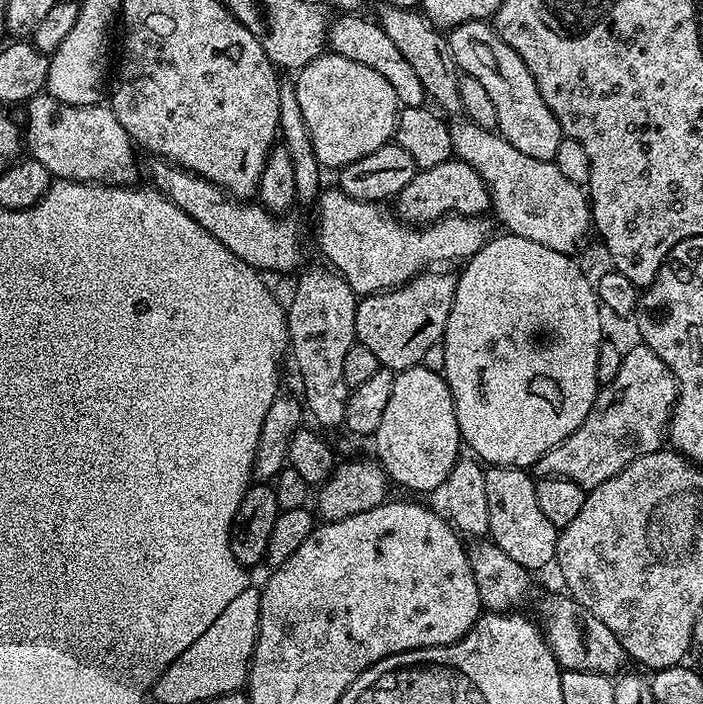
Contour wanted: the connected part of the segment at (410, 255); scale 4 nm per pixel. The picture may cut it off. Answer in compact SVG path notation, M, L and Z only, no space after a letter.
M339 187L321 191L318 197L320 209L316 212L316 236L320 239L320 252L327 263L339 272L357 297L372 296L375 292L391 292L413 280L421 272L433 266L444 266L447 260L467 261L490 238L487 219L484 216L444 216L423 226L409 226L396 215L391 207L370 200L355 200Z

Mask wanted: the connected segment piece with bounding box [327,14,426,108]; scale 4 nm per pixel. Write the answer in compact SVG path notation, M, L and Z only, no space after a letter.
M340 14L329 23L327 47L342 58L350 58L350 62L362 62L362 66L370 66L370 70L378 70L390 86L394 86L394 94L398 94L401 105L405 108L422 108L426 104L426 93L422 82L418 82L418 74L410 67L410 62L402 58L398 46L390 42L386 30L378 22L370 21L364 14Z

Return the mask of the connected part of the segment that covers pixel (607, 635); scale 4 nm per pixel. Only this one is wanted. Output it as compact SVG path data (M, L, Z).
M561 594L561 596L546 597L540 604L538 620L561 669L586 670L594 674L615 677L625 667L624 648L618 642L618 638L614 638L614 634L606 627L606 622L602 622L602 618L594 618L590 610L586 610L571 596Z

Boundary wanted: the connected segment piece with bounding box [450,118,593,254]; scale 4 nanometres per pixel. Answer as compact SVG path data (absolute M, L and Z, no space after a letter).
M467 118L456 119L460 120L451 121L450 124L455 159L466 162L474 166L474 170L478 170L482 182L489 188L493 213L496 212L499 220L507 227L505 229L511 235L542 242L542 246L550 246L550 250L575 253L575 248L583 242L584 235L593 227L589 193L581 185L568 181L567 177L559 172L555 161L530 158L522 154L522 150L510 146L510 142L506 142L506 138L501 136L499 131L473 124Z

